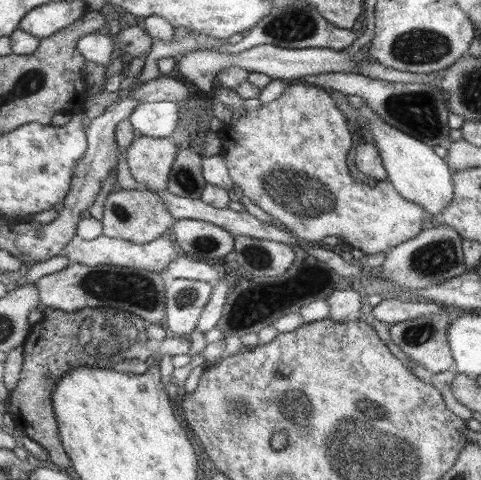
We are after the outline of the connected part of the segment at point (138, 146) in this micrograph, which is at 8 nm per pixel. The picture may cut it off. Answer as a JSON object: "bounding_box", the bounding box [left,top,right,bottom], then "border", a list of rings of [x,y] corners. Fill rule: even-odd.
{"bounding_box":[126,137,178,192],"border":[[[139,137],[126,150],[126,163],[137,187],[160,192],[169,184],[170,170],[178,156],[171,139]]]}

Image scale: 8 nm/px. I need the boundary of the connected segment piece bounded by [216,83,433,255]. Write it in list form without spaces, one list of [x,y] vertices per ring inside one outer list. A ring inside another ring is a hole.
[[[287,83],[284,91],[277,99],[261,104],[261,107],[256,111],[247,111],[237,119],[237,122],[233,126],[223,123],[222,127],[216,132],[221,143],[221,150],[217,156],[223,157],[224,163],[229,170],[233,186],[237,186],[242,194],[251,200],[255,206],[258,206],[265,214],[268,214],[270,217],[273,216],[275,220],[279,220],[283,226],[286,226],[285,230],[296,238],[299,238],[299,240],[318,242],[324,236],[335,236],[335,238],[341,238],[342,242],[346,243],[348,248],[361,250],[364,255],[377,254],[379,252],[386,253],[390,248],[401,245],[403,242],[407,242],[417,236],[420,230],[426,226],[430,226],[429,222],[433,220],[433,216],[426,214],[426,210],[423,210],[414,202],[407,202],[407,199],[397,194],[394,186],[387,180],[379,180],[375,186],[353,182],[353,178],[349,176],[349,172],[345,168],[345,154],[351,148],[351,136],[349,136],[345,118],[341,116],[341,112],[335,108],[333,100],[321,90],[321,87],[315,88],[315,86],[309,84],[305,86],[305,84]]]

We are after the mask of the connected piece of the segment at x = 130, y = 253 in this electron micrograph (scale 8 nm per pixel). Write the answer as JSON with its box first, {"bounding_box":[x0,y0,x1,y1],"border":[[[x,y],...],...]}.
{"bounding_box":[61,234,180,273],"border":[[[101,234],[93,240],[83,240],[75,235],[66,244],[61,255],[65,256],[71,263],[79,263],[85,266],[133,266],[149,272],[160,273],[179,254],[180,251],[175,246],[171,234],[164,234],[163,238],[156,238],[147,244],[133,244],[120,238],[109,238]]]}

